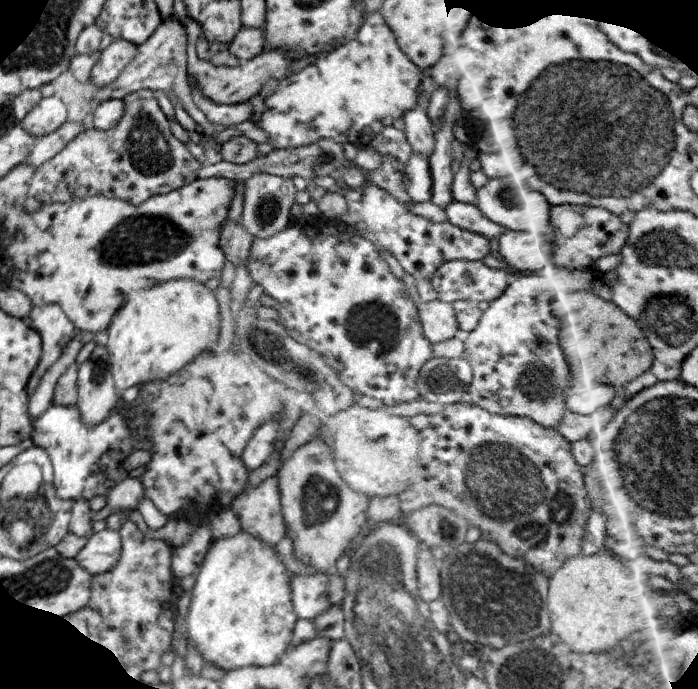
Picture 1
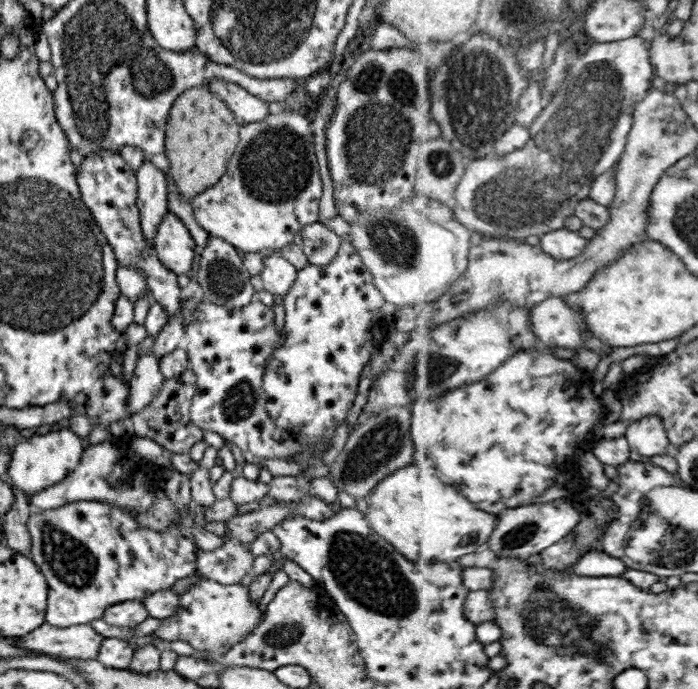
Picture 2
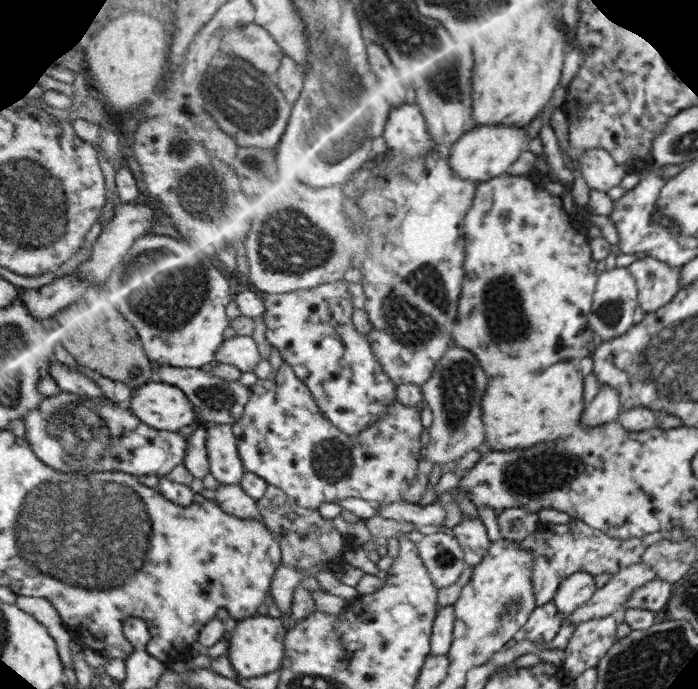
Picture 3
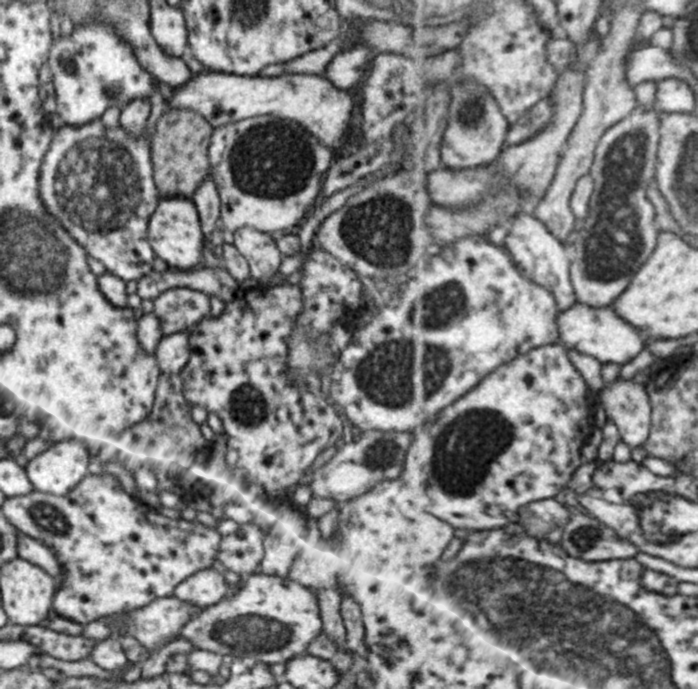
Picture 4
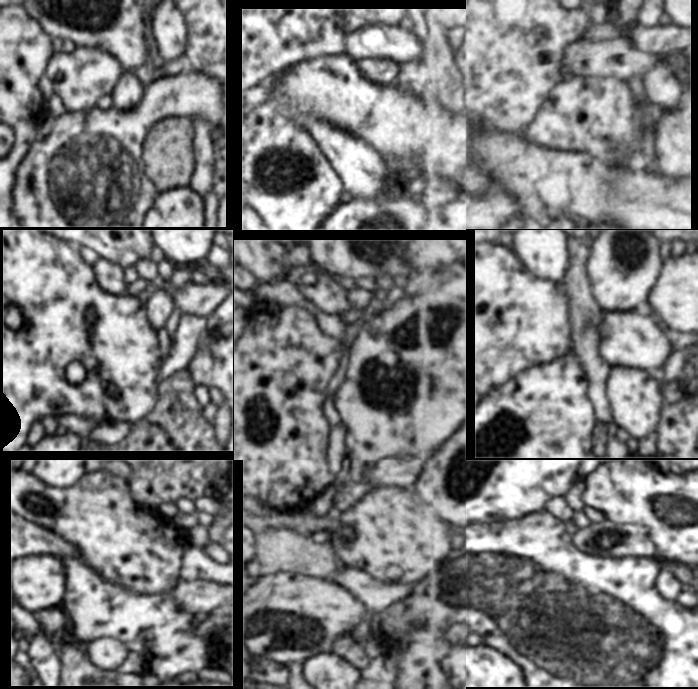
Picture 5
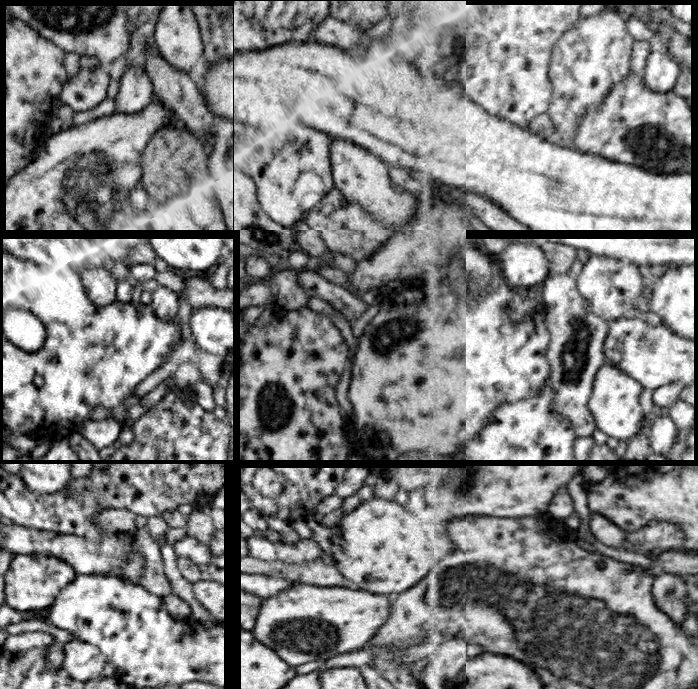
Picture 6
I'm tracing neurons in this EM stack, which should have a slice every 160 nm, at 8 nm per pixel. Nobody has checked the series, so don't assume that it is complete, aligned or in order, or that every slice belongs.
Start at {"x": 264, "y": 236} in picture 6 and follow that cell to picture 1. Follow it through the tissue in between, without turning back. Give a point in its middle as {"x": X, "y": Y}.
{"x": 439, "y": 322}

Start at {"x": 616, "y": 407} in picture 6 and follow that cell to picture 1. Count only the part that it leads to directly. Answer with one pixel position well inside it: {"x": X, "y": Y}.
{"x": 101, "y": 552}

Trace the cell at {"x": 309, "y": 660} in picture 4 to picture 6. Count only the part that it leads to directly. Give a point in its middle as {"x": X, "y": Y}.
{"x": 345, "y": 685}

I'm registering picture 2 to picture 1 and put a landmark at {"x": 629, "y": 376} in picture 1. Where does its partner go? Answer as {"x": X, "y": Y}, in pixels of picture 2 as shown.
{"x": 225, "y": 90}

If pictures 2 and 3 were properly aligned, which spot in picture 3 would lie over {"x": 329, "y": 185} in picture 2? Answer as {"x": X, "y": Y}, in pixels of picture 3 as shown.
{"x": 215, "y": 256}

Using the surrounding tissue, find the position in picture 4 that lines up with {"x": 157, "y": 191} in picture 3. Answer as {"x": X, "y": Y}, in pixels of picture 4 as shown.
{"x": 348, "y": 98}

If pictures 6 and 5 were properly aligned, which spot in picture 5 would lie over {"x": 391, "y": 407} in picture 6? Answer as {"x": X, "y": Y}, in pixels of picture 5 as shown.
{"x": 382, "y": 419}

